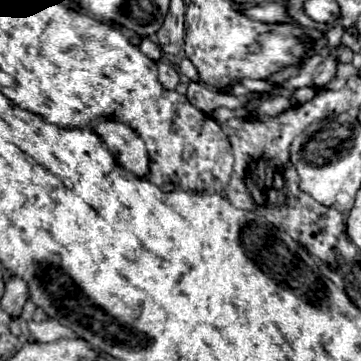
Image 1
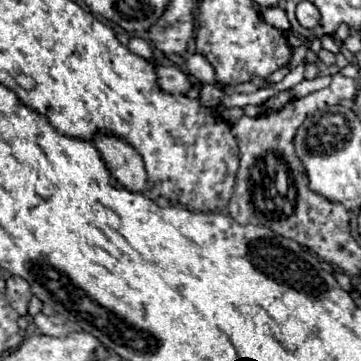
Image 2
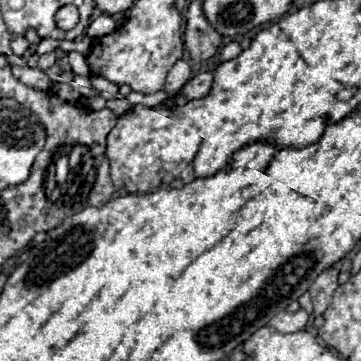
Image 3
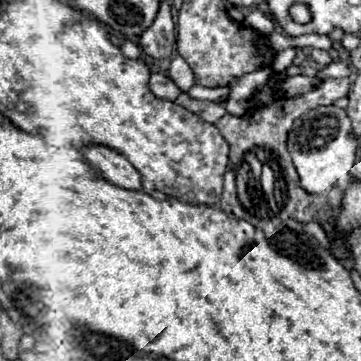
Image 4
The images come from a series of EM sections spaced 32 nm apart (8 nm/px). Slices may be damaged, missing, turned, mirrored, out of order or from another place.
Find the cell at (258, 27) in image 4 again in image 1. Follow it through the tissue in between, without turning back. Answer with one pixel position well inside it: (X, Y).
(271, 14)

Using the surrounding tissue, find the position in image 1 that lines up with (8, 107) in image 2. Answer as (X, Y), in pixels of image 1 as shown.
(0, 105)

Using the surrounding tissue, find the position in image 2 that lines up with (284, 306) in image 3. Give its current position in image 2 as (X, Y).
(60, 310)

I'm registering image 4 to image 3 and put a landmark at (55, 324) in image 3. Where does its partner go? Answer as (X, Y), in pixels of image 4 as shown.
(300, 310)

